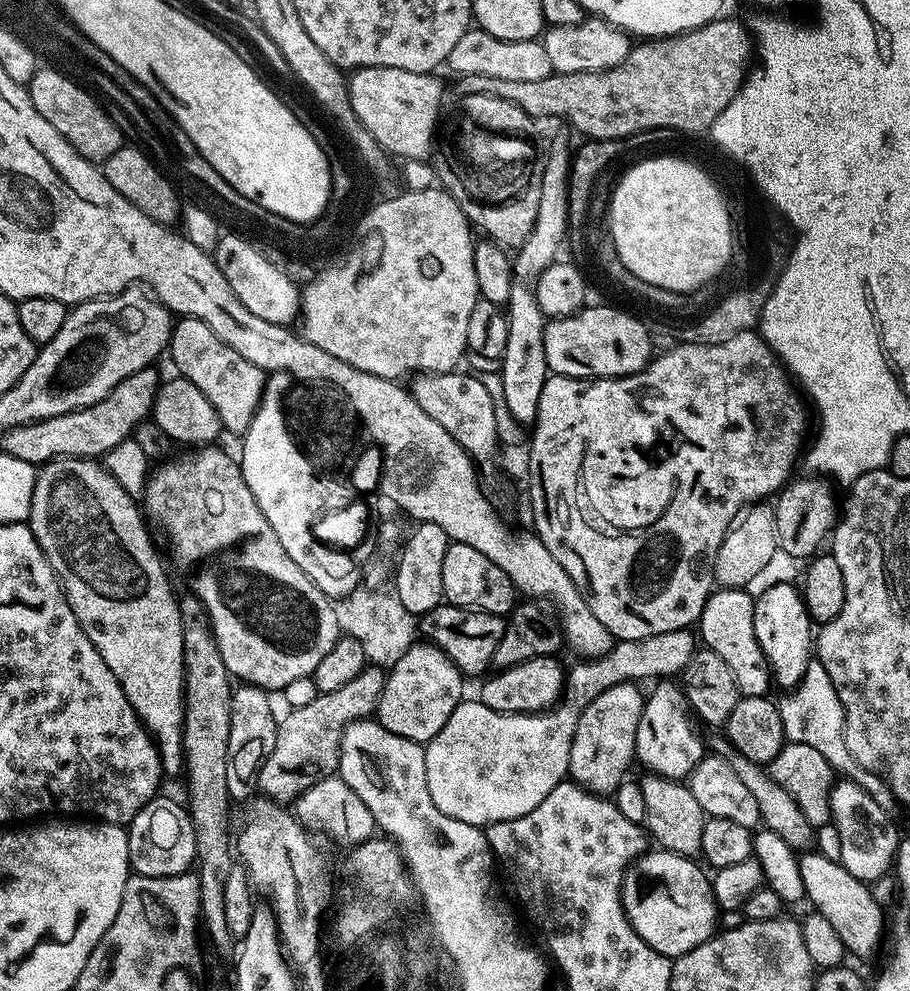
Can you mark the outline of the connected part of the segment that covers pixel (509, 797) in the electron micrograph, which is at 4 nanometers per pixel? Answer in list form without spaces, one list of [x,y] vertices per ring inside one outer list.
[[[689,629],[669,630],[667,634],[654,634],[650,638],[634,638],[633,640],[616,640],[612,649],[605,656],[584,658],[571,669],[567,669],[564,678],[564,690],[558,703],[535,714],[518,712],[495,712],[490,706],[480,703],[479,699],[465,699],[450,714],[446,726],[433,740],[427,741],[424,757],[426,758],[426,786],[430,790],[430,798],[434,798],[434,806],[442,810],[442,814],[450,814],[450,818],[458,818],[458,822],[466,822],[477,826],[487,826],[494,822],[506,822],[514,818],[522,818],[522,814],[530,814],[554,786],[568,776],[570,762],[570,746],[574,742],[574,730],[578,726],[578,718],[602,690],[610,690],[610,686],[618,686],[625,682],[641,682],[651,676],[655,678],[676,678],[683,673],[686,662],[698,651],[698,640]]]

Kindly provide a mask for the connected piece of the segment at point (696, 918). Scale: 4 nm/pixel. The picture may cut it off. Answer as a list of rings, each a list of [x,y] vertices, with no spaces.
[[[649,850],[631,861],[624,874],[624,884],[620,888],[620,901],[624,904],[624,913],[638,938],[642,938],[646,946],[658,950],[658,954],[669,958],[681,956],[702,946],[702,942],[710,939],[718,928],[718,909],[716,899],[712,897],[712,881],[707,875],[704,877],[705,869],[696,863],[695,859],[673,852]]]

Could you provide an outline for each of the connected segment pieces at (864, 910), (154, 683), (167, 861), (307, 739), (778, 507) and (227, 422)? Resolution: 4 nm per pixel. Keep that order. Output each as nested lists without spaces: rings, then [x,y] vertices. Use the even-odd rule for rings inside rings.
[[[808,850],[799,857],[800,874],[802,876],[802,886],[807,903],[812,903],[811,907],[822,914],[822,918],[827,918],[830,926],[834,926],[838,938],[842,938],[845,949],[856,956],[868,956],[880,944],[880,935],[886,932],[886,912],[881,904],[871,897],[869,885],[865,881],[854,878],[850,870],[846,870],[840,865],[839,860],[826,858],[818,850]]]
[[[65,456],[59,460],[49,461],[37,471],[32,505],[26,523],[28,529],[34,534],[38,546],[42,546],[42,554],[46,554],[50,566],[56,571],[56,577],[60,579],[60,585],[64,588],[64,597],[68,599],[70,610],[74,610],[74,618],[78,618],[86,638],[90,638],[90,642],[94,642],[98,654],[102,654],[106,666],[110,666],[114,678],[118,678],[122,690],[128,693],[129,700],[136,705],[136,713],[140,715],[140,721],[147,728],[149,736],[155,740],[156,747],[160,750],[161,769],[167,775],[168,772],[172,776],[181,775],[184,767],[184,655],[182,654],[184,627],[180,617],[180,601],[177,593],[172,593],[172,584],[168,581],[167,574],[164,573],[164,564],[160,561],[155,546],[152,545],[152,536],[148,533],[149,525],[146,523],[141,505],[130,494],[126,494],[126,490],[122,490],[118,478],[111,476],[103,463],[97,462],[95,459],[79,460],[73,456]]]
[[[165,794],[157,795],[127,825],[128,862],[138,876],[177,876],[189,871],[196,858],[194,826],[189,809]]]
[[[365,666],[358,678],[339,690],[319,693],[306,706],[285,711],[285,716],[279,717],[274,748],[258,773],[258,788],[265,797],[277,802],[295,801],[307,788],[337,771],[344,725],[369,719],[382,698],[386,672],[372,667]]]
[[[816,476],[805,477],[782,488],[773,503],[779,551],[802,560],[809,559],[819,549],[816,547],[827,539],[838,519],[838,502],[832,498],[831,483]]]
[[[185,316],[177,319],[172,326],[172,338],[170,341],[170,353],[176,368],[183,379],[194,382],[210,406],[218,410],[221,429],[225,433],[236,432],[242,434],[250,426],[254,414],[260,405],[260,399],[264,393],[264,381],[266,374],[254,362],[246,362],[242,354],[237,354],[231,346],[226,346],[206,322],[202,322],[193,316]]]

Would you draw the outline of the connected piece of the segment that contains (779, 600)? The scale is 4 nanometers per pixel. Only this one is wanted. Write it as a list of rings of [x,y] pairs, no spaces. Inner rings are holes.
[[[772,584],[755,597],[755,602],[754,638],[758,638],[758,646],[766,654],[773,685],[780,690],[791,690],[806,674],[806,666],[814,656],[814,621],[808,616],[801,589],[792,584]]]

